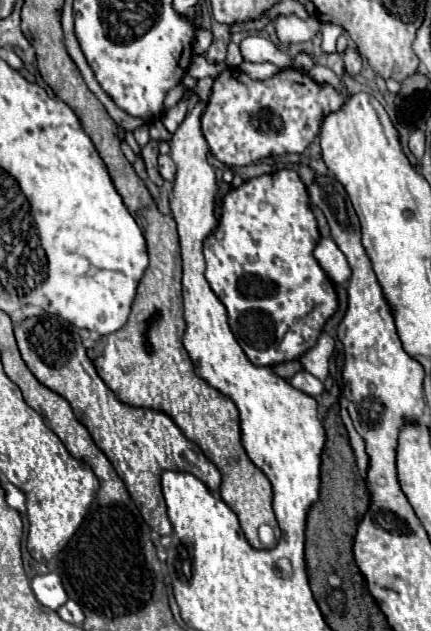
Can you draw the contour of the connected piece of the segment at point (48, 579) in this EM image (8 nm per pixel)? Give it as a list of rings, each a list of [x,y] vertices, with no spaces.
[[[51,572],[51,574],[41,574],[41,576],[35,576],[31,580],[31,588],[37,596],[37,600],[49,608],[49,610],[57,610],[61,604],[67,602],[67,594],[63,590],[63,584],[61,584],[61,578]]]

